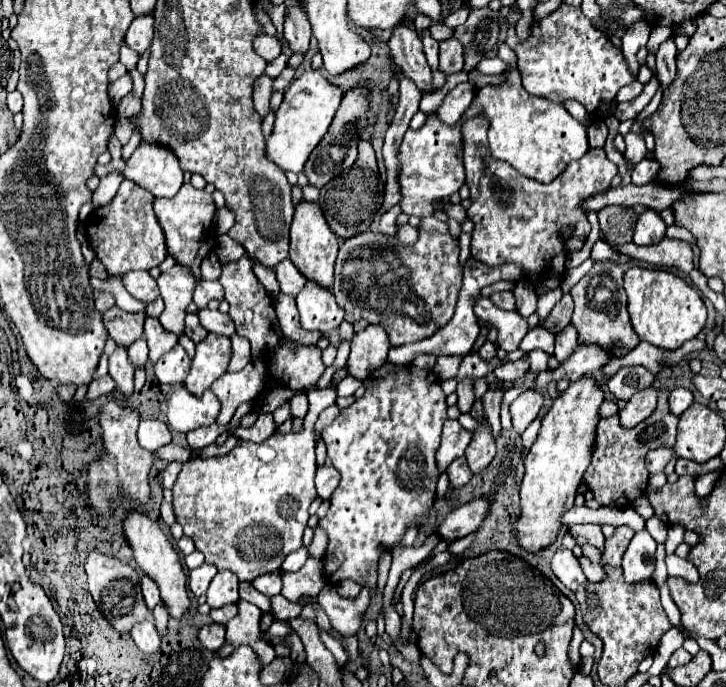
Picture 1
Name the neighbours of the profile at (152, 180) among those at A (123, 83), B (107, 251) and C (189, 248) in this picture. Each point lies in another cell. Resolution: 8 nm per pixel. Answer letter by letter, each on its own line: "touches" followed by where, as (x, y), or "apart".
A: apart
B: touches (140, 187)
C: touches (172, 196)

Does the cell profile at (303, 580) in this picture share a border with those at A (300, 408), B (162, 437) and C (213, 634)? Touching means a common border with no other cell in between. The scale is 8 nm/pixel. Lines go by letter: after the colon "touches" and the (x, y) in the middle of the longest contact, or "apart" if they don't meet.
A: apart
B: apart
C: apart

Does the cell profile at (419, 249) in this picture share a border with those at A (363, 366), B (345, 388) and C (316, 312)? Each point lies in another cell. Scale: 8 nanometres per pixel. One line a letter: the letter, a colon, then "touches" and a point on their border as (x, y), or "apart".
A: touches (384, 329)
B: apart
C: touches (338, 304)

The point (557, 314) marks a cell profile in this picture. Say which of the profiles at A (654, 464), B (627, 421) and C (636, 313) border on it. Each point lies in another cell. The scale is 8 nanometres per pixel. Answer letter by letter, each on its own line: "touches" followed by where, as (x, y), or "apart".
A: apart
B: apart
C: apart

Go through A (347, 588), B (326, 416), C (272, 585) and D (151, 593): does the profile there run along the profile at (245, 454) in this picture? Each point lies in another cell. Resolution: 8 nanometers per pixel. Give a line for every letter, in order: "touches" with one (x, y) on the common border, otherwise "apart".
A: apart
B: touches (321, 412)
C: touches (264, 574)
D: apart

